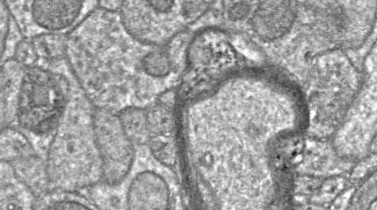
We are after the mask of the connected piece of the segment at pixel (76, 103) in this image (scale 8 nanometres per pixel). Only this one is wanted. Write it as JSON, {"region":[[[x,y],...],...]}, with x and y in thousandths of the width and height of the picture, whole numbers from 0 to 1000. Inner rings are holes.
{"region":[[[178,271],[98,276],[93,314],[143,362],[164,362],[183,400],[183,443],[146,605],[146,652],[130,705],[122,814],[130,905],[204,914],[273,852],[273,757],[255,681],[247,548],[252,514],[231,462]]]}

